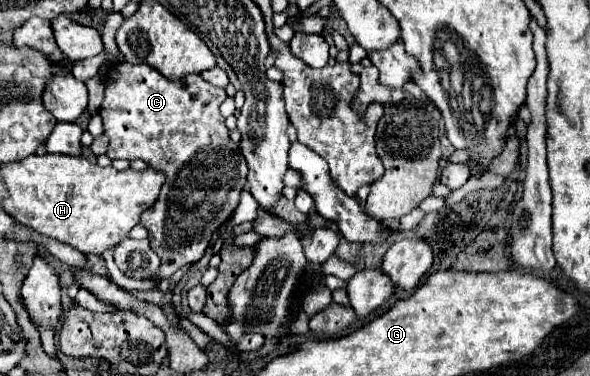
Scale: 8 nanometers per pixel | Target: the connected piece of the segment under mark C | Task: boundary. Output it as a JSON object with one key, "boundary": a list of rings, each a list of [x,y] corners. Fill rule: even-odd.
{"boundary":[[[128,62],[114,64],[106,72],[106,92],[98,114],[104,122],[104,134],[110,138],[106,150],[108,158],[142,158],[150,168],[162,170],[166,174],[166,182],[156,206],[146,210],[140,222],[150,234],[148,240],[152,250],[160,256],[160,270],[156,272],[156,278],[152,278],[154,282],[168,280],[182,266],[198,262],[206,252],[212,234],[230,220],[240,202],[240,192],[246,186],[248,164],[244,162],[240,146],[228,138],[228,128],[218,110],[224,98],[224,90],[214,88],[202,80],[200,74],[188,74],[186,78],[172,82],[146,64],[130,66]]]}

